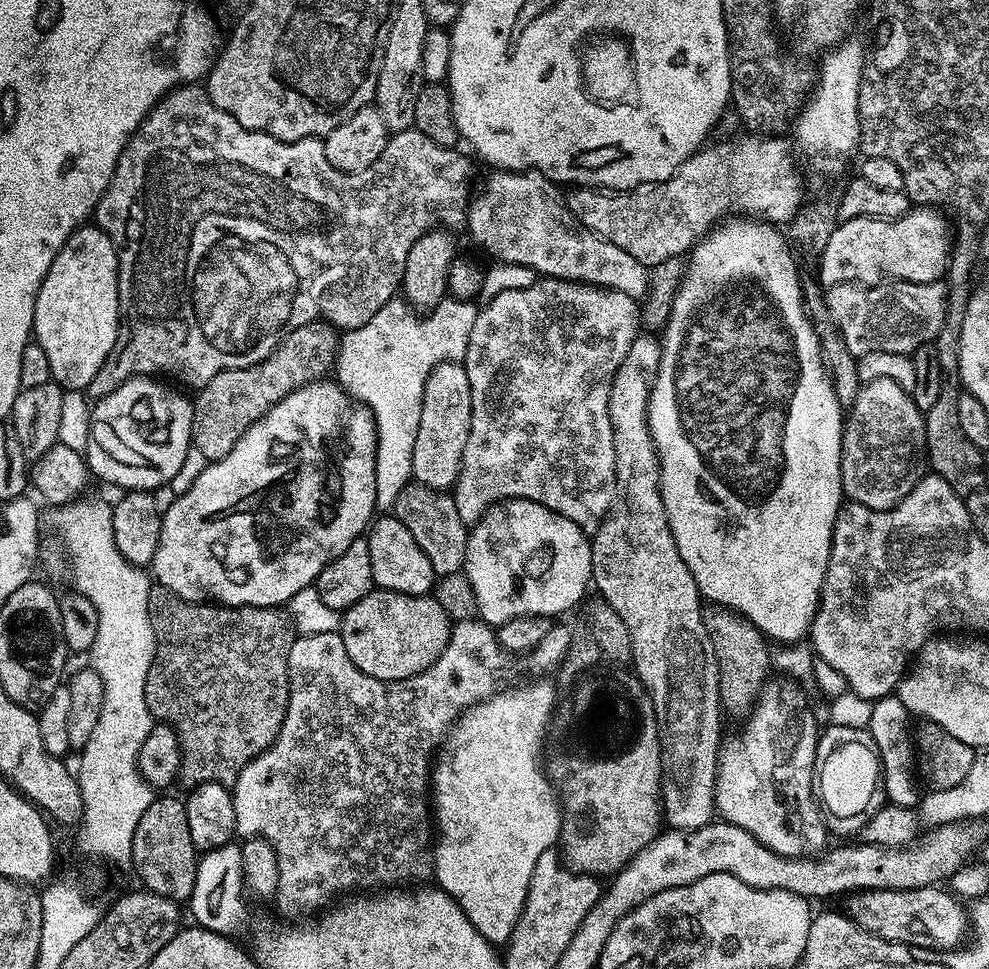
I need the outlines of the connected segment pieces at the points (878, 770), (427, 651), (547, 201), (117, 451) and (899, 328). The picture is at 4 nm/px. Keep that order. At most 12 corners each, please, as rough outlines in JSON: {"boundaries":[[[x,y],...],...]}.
{"boundaries":[[[829,723],[814,792],[829,833],[852,838],[886,803],[867,727]],[[374,590],[338,631],[362,674],[429,668],[452,624],[435,595]],[[492,170],[467,201],[493,261],[638,302],[649,265],[576,221],[542,173]],[[134,376],[92,404],[95,479],[155,490],[192,447],[192,400]],[[940,282],[835,284],[846,349],[906,356],[935,341]]]}

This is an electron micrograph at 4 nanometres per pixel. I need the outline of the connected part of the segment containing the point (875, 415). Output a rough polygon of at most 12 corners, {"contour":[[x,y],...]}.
{"contour":[[888,378],[847,409],[840,481],[890,510],[925,475],[924,413]]}

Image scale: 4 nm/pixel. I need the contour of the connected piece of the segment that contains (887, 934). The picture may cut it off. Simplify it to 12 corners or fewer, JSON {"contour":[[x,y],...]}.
{"contour":[[874,888],[850,919],[909,948],[950,952],[970,916],[952,892]]}

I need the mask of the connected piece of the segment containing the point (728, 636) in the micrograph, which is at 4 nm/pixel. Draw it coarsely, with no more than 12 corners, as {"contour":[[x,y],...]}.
{"contour":[[728,608],[703,609],[720,706],[747,717],[773,671],[766,637]]}

